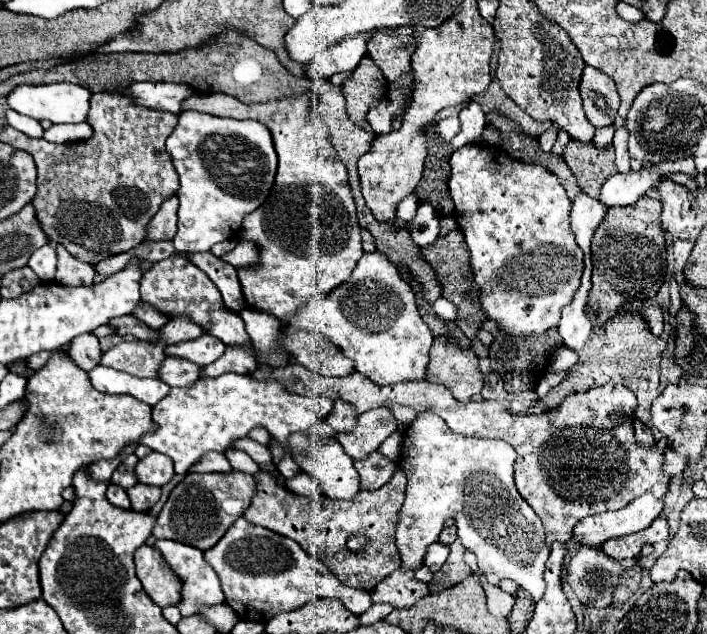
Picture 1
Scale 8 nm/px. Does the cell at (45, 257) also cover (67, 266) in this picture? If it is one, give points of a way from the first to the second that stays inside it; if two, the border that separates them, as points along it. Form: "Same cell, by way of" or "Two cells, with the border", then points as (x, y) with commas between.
Two cells, with the border (54, 244), (55, 249), (59, 254), (56, 268), (56, 277), (54, 281)

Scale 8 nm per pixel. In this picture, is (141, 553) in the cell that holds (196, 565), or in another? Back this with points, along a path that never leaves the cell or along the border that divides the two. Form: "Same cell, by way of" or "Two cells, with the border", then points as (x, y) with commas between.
Two cells, with the border (153, 546), (160, 558), (162, 558), (166, 568), (169, 568), (170, 572), (174, 573), (174, 576), (176, 576), (181, 584), (181, 600), (177, 606)

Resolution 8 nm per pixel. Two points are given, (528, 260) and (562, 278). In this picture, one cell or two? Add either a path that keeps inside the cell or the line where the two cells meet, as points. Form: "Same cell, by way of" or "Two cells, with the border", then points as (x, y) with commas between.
Same cell, by way of (554, 277)

